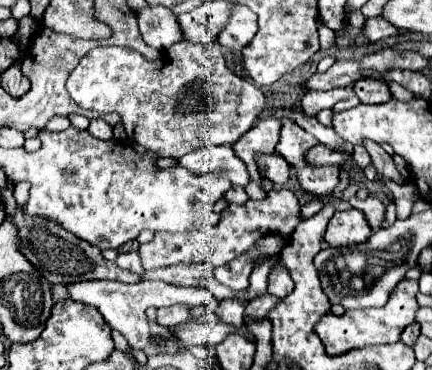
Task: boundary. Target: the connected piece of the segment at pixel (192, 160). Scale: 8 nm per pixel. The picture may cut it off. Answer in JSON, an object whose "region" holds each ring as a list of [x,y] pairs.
{"region":[[[210,146],[210,148],[198,148],[186,156],[180,158],[180,166],[194,174],[206,174],[206,172],[218,172],[226,176],[234,186],[244,186],[250,182],[250,174],[246,170],[246,164],[234,154],[232,146]]]}

